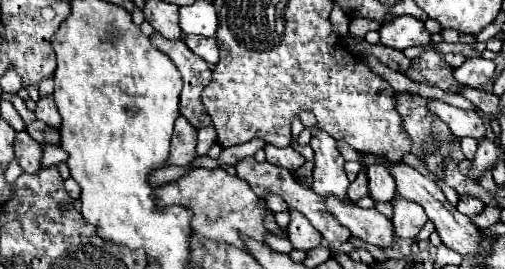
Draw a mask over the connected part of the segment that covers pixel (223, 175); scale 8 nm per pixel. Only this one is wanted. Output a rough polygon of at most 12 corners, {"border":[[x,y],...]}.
{"border":[[192,169],[156,189],[194,211],[194,233],[248,253],[268,207],[224,169]]}

